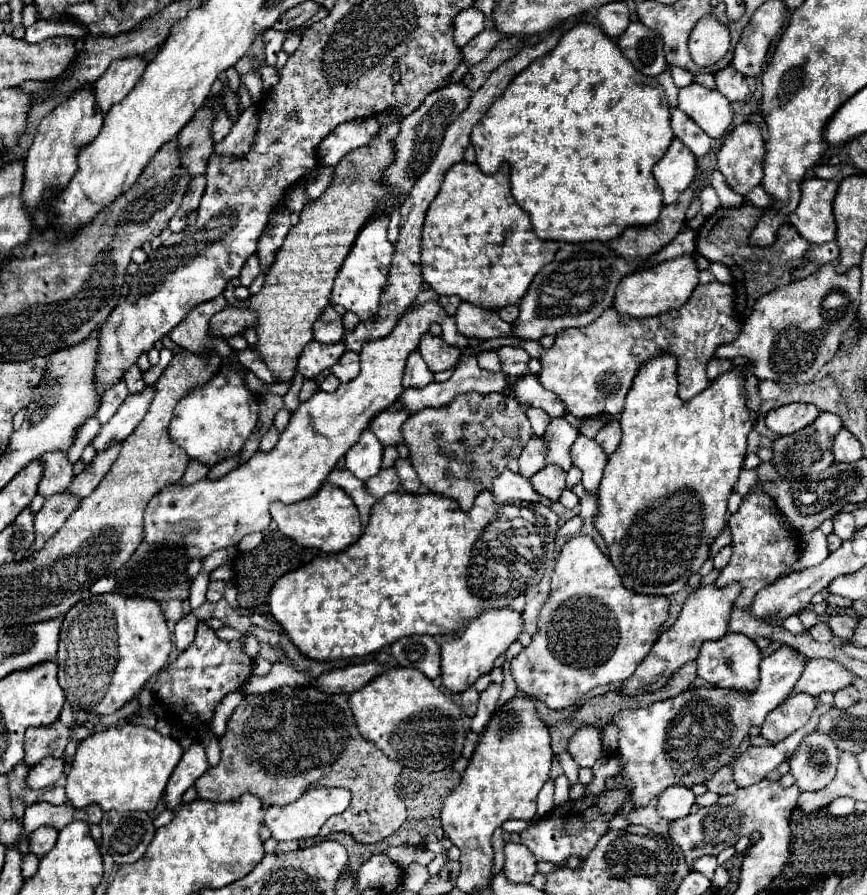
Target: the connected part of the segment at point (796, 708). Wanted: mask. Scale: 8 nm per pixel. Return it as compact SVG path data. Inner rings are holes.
M790 694L786 702L774 708L760 728L760 734L768 742L780 742L798 728L802 728L816 708L816 698L810 694Z

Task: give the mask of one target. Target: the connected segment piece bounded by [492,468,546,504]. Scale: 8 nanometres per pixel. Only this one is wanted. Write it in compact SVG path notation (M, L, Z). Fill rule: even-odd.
M508 468L494 480L492 494L494 494L494 500L498 504L506 504L510 500L544 502L546 504L546 500L540 494L536 494L536 490L530 486L530 482L526 478L522 478L520 474L510 472Z

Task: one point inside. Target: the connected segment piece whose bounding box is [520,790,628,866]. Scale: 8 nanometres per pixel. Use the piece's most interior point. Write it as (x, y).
(572, 829)

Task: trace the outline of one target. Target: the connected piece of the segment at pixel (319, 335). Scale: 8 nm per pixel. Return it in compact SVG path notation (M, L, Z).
M328 306L326 312L322 312L314 324L314 338L324 344L332 344L344 338L344 326L342 318L336 314L332 306Z

